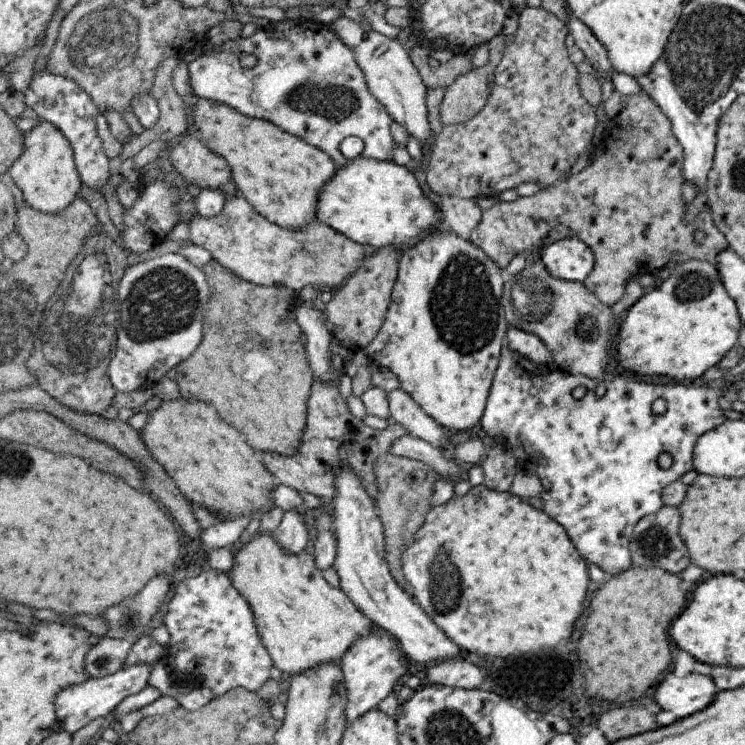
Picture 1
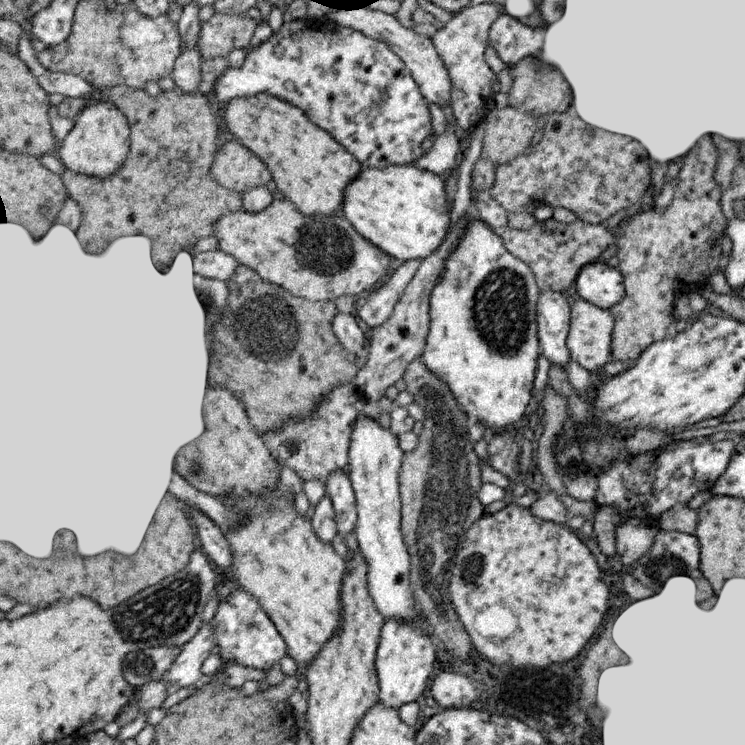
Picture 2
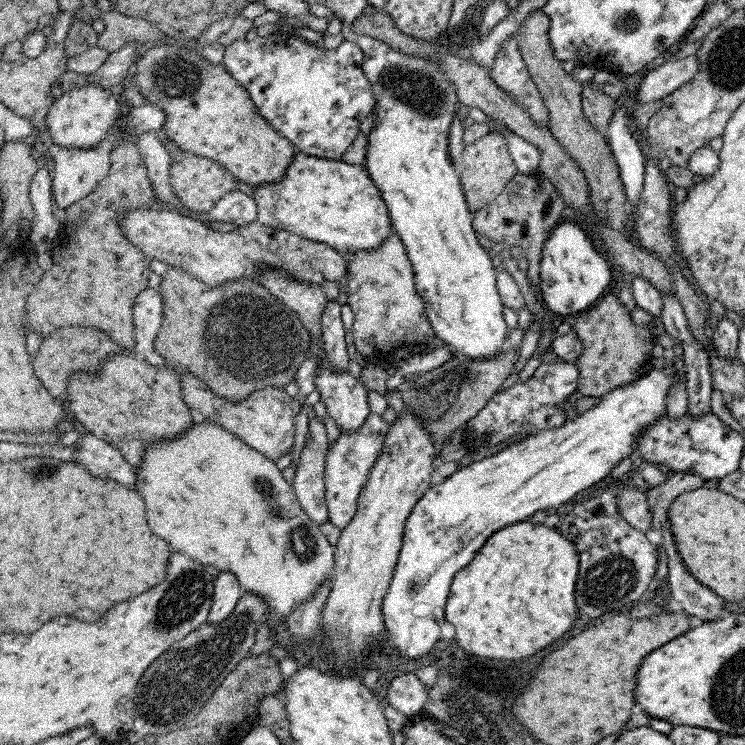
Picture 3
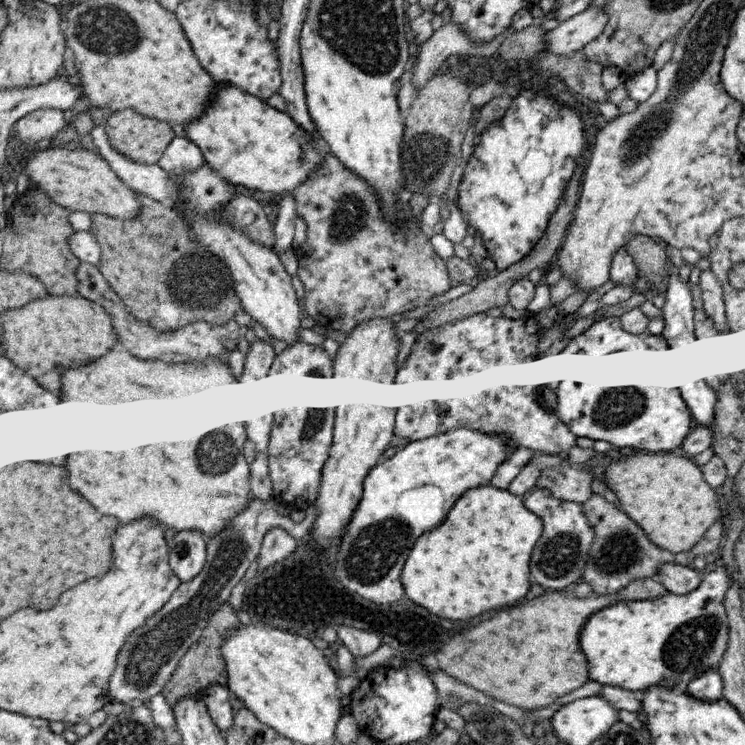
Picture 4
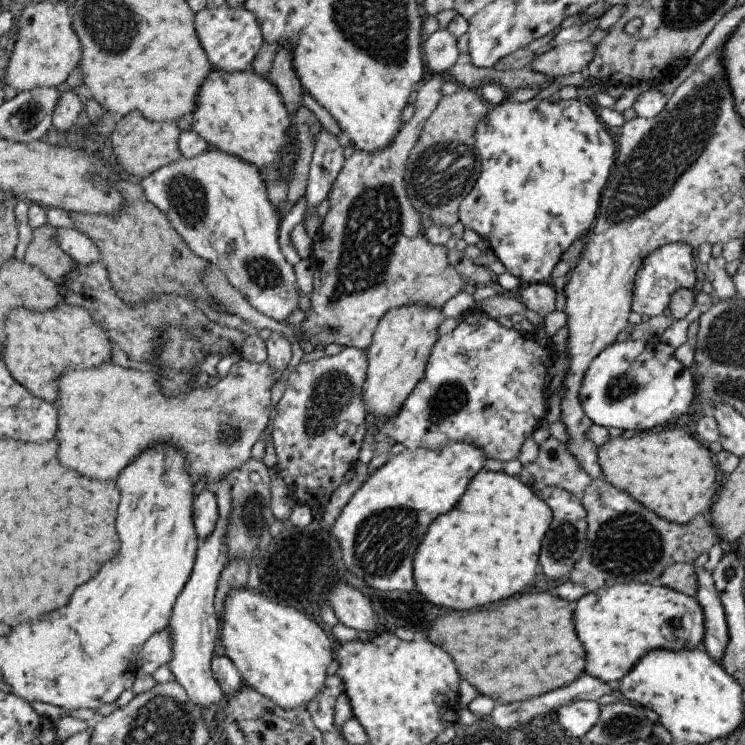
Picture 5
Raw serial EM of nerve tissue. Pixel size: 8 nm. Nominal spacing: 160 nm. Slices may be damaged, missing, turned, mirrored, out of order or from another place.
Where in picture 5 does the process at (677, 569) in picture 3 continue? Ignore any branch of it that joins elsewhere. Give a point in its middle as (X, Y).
(715, 638)

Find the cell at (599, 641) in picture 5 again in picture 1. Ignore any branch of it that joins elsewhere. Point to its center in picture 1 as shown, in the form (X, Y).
(728, 622)

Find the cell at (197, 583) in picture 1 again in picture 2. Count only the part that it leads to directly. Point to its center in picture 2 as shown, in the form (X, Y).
(245, 632)

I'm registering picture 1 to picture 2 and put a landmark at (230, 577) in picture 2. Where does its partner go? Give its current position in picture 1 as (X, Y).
(201, 569)

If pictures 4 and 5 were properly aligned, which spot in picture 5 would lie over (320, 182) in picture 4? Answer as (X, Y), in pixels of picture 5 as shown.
(340, 195)

